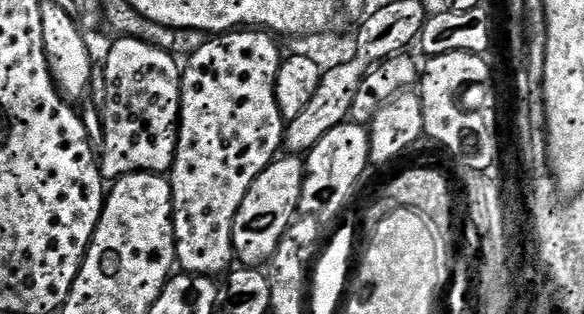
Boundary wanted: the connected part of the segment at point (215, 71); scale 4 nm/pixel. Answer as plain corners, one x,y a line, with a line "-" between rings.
243,28
232,30
228,34
207,37
204,48
200,52
190,55
182,66
182,107
178,117
178,147
176,148
176,160
168,173
171,184
172,200
174,201
174,230
175,230
175,256
177,265
187,274
205,274
207,276
225,275
231,269
234,261
234,245
232,244
232,228
236,220
236,212
248,196
248,188
252,188
252,180
268,168
268,164
279,157
284,146
284,119
280,108
276,104
276,76
284,57
283,51
278,51
275,35
257,28

